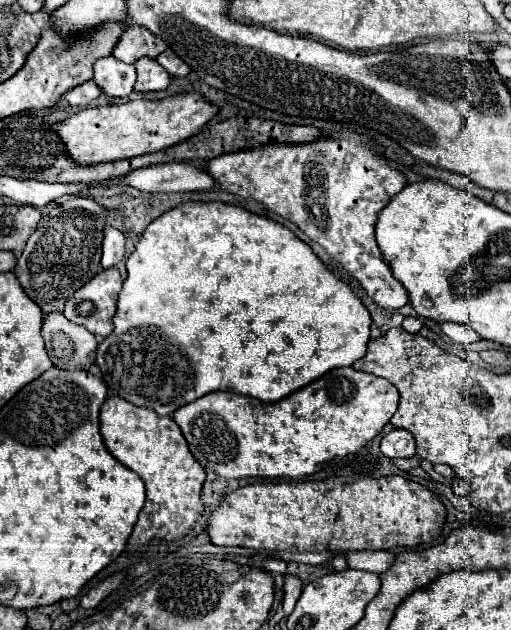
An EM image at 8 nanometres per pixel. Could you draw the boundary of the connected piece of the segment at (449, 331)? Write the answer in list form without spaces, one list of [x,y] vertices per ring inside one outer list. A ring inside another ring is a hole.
[[[444,323],[442,331],[456,343],[476,343],[482,341],[482,337],[478,337],[478,333],[466,325],[460,323]]]

